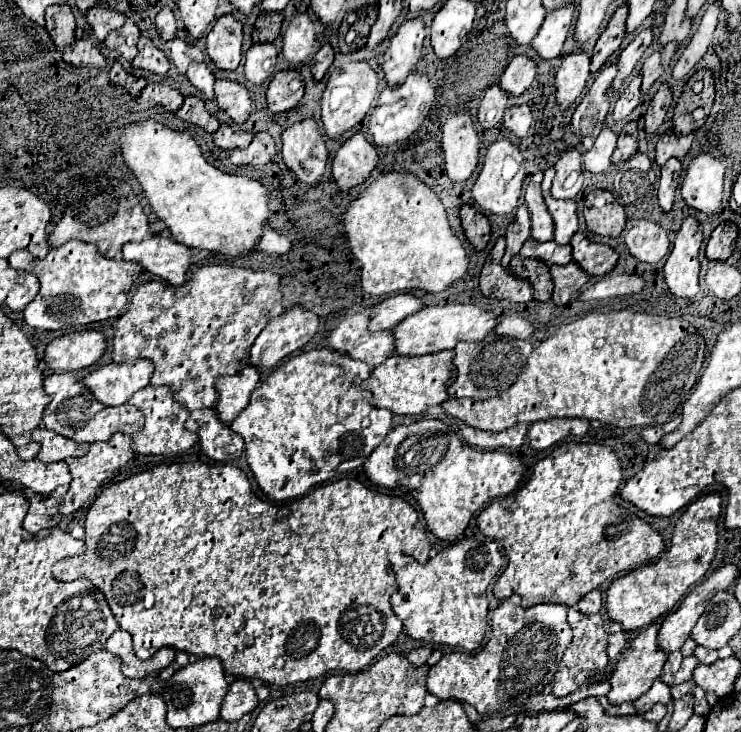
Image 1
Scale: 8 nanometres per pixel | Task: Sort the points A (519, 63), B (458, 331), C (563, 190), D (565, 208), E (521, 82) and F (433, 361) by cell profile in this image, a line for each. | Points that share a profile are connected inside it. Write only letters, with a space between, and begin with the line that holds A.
A E
B
C
D
F

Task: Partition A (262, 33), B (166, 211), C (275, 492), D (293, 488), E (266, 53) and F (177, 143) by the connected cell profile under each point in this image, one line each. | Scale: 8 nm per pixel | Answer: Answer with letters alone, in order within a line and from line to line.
A
B F
C D
E

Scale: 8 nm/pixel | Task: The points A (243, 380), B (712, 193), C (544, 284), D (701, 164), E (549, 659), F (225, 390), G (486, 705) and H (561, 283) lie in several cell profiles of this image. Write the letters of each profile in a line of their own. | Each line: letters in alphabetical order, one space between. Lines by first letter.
A F
B D
C
E G
H

